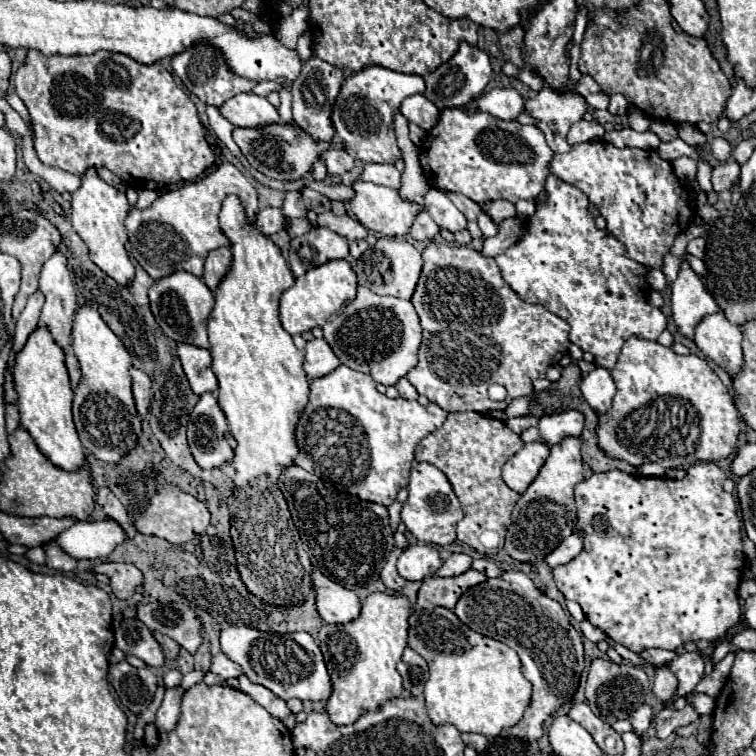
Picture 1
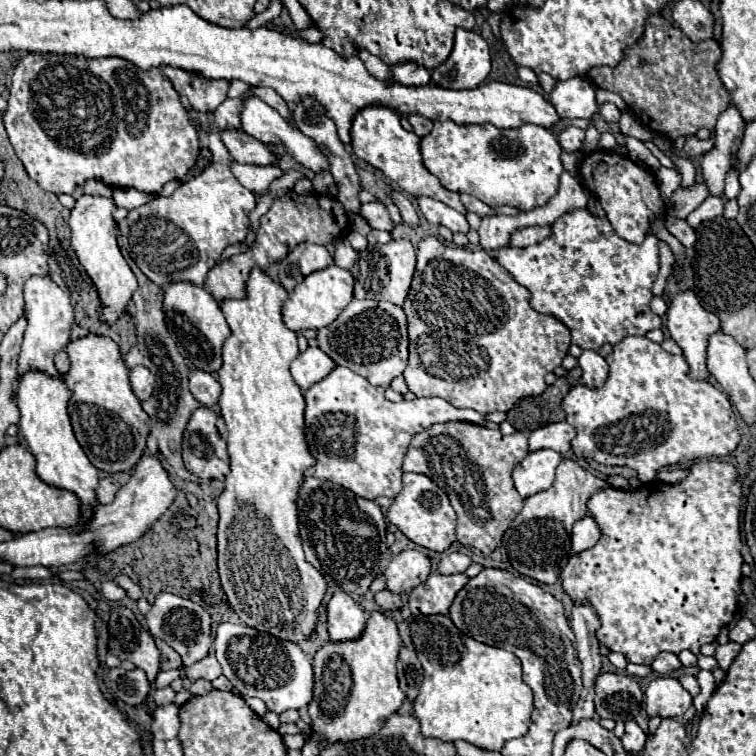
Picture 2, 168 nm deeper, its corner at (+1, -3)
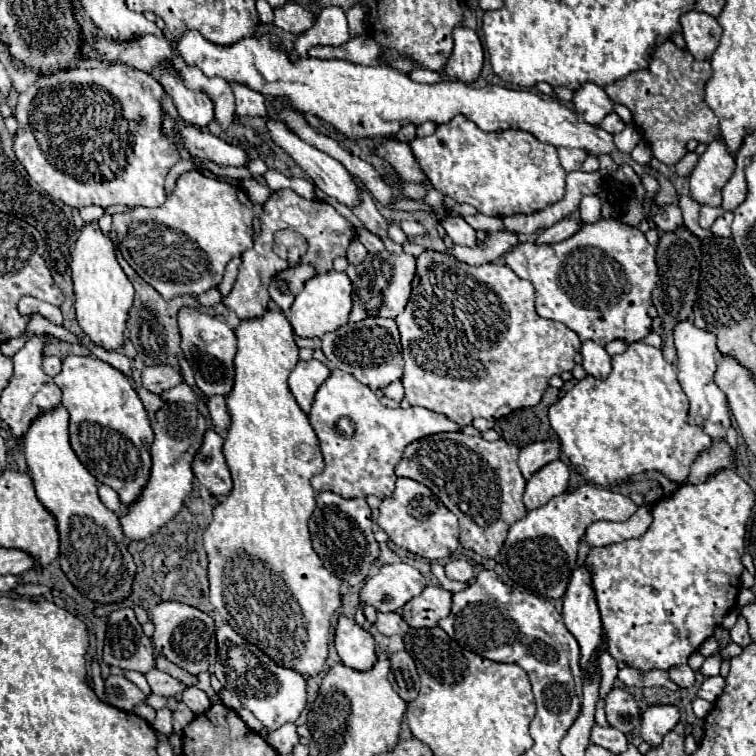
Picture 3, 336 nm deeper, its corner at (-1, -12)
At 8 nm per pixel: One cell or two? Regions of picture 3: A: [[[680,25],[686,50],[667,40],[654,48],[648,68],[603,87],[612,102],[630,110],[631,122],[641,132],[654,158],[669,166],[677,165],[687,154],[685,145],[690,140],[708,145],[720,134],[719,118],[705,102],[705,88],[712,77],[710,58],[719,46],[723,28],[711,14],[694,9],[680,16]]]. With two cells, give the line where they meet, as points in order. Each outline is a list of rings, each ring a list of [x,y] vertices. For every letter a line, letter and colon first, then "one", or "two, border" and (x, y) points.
A: two, border (686, 50), (698, 60), (709, 59)

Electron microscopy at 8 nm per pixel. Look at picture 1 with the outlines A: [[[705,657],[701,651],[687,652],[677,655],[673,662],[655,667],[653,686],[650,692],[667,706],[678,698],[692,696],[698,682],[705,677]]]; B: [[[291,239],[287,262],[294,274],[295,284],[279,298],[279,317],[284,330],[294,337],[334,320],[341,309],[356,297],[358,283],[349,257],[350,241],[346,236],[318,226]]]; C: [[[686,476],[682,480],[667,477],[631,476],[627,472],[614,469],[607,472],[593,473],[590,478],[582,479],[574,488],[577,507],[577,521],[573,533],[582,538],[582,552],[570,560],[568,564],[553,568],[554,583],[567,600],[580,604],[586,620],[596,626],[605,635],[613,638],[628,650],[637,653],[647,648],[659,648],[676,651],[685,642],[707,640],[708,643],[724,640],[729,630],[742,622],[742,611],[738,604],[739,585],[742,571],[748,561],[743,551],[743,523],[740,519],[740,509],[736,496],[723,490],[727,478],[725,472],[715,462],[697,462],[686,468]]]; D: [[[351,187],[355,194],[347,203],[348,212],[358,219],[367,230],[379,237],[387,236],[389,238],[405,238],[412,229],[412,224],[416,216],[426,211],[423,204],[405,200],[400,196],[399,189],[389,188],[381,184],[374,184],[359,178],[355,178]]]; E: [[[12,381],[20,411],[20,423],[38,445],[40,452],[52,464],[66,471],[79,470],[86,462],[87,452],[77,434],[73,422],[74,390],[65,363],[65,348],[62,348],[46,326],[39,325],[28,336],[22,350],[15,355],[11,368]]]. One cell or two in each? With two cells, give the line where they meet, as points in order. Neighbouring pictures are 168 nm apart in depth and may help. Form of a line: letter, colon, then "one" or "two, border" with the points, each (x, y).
A: two, border (668, 664), (675, 676), (677, 685), (670, 697), (663, 701)
B: two, border (349, 259), (332, 259), (311, 267), (295, 277)
C: one
D: one
E: one

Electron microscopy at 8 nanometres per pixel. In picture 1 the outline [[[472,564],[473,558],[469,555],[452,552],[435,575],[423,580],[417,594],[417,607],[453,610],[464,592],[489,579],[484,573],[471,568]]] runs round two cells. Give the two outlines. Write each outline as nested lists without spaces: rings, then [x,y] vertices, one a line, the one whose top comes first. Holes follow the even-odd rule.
[[[453,553],[450,558],[443,561],[442,566],[438,568],[435,576],[448,578],[453,576],[461,576],[464,572],[470,570],[473,564],[473,558],[465,553]]]
[[[471,567],[461,576],[442,578],[433,575],[423,580],[417,594],[417,607],[421,609],[444,607],[453,610],[464,592],[488,579],[484,573]]]

